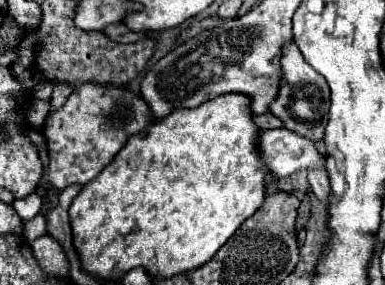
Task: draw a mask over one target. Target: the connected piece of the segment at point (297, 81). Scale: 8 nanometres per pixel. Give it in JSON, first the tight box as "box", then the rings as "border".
{"box":[270,40,330,142],"border":[[[294,40],[282,46],[280,68],[282,68],[282,80],[276,98],[270,102],[270,112],[284,122],[286,130],[306,136],[312,142],[322,140],[330,106],[330,88],[326,88],[326,80],[322,80],[322,76],[302,58],[302,52],[298,50]]]}

